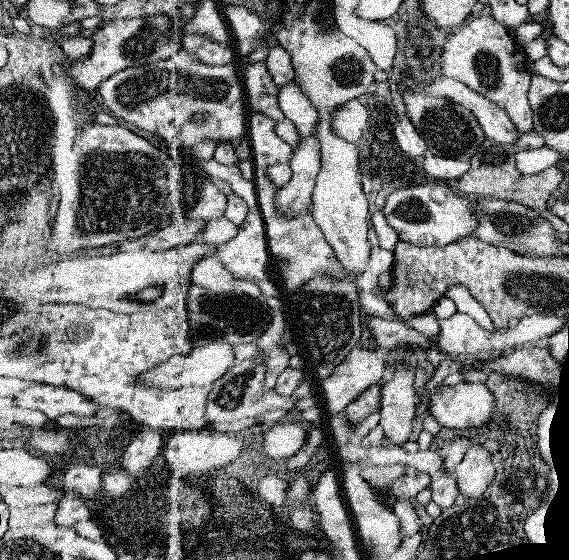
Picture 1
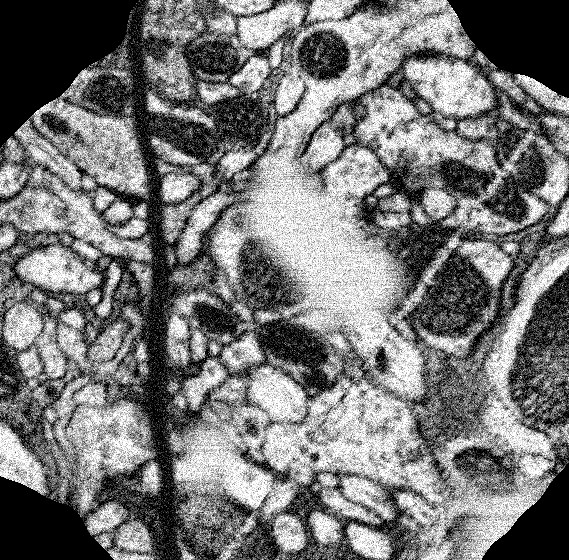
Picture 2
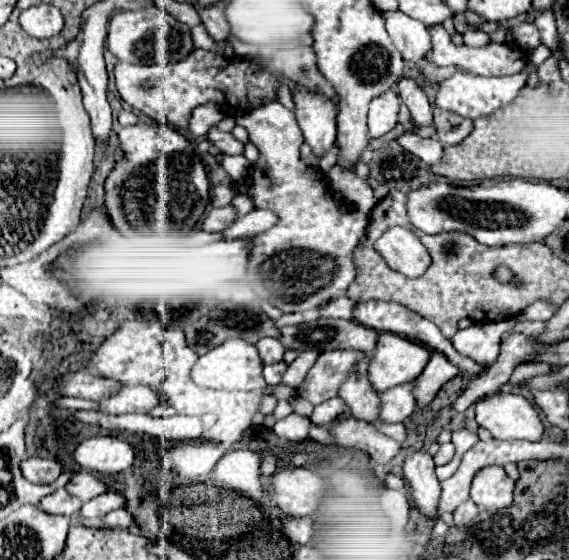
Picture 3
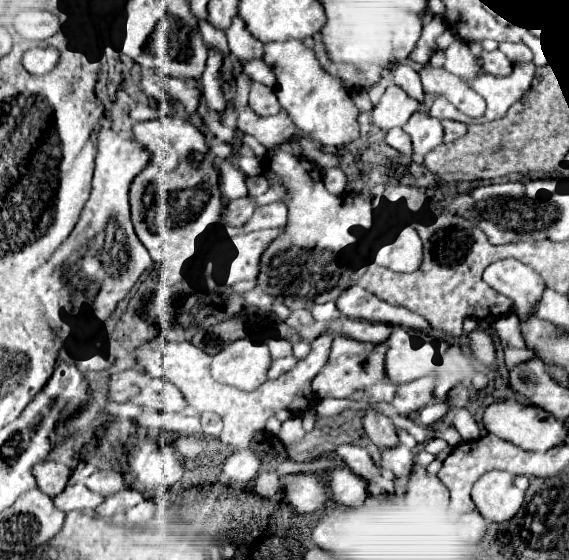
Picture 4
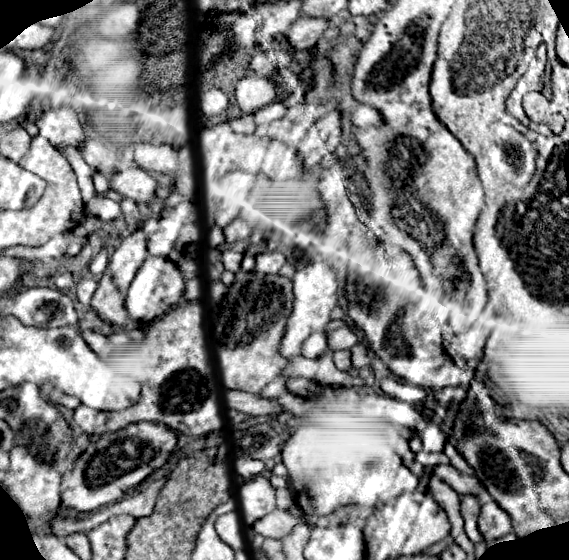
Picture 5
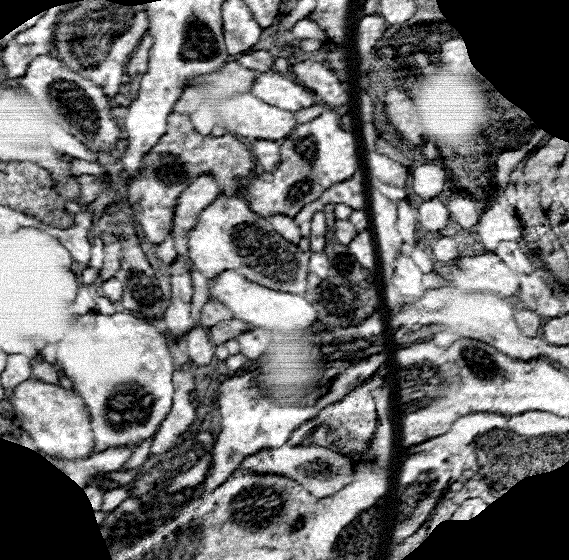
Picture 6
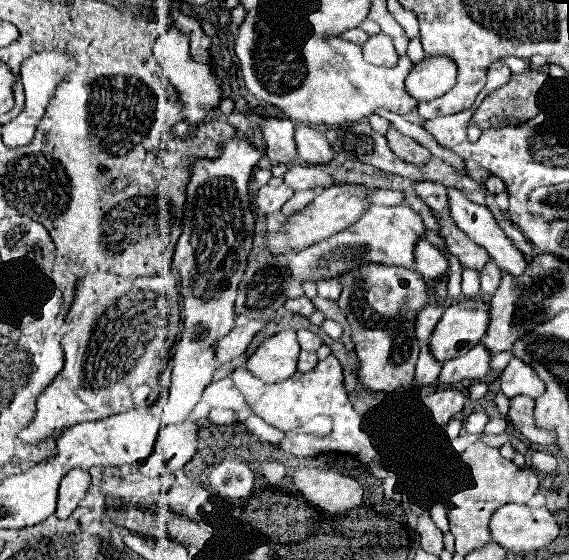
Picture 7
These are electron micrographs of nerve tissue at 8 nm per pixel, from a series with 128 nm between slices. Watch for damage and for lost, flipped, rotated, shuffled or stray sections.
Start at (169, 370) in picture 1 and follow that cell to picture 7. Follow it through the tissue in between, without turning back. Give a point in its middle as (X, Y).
(277, 359)

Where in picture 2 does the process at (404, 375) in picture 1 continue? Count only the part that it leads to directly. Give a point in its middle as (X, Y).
(101, 349)

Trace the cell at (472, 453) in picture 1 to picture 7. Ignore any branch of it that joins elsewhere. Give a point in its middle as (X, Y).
(518, 529)

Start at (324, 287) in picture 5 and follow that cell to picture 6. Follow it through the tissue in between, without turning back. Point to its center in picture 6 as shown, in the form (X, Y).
(260, 306)

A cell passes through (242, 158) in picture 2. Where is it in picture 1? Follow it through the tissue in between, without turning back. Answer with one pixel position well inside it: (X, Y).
(387, 239)

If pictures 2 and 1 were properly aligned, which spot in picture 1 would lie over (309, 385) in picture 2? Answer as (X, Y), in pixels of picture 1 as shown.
(216, 339)

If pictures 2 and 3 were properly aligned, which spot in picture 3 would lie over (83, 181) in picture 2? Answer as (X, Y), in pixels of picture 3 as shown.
(523, 325)

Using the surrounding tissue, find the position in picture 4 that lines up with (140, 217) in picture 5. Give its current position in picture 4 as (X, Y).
(405, 417)

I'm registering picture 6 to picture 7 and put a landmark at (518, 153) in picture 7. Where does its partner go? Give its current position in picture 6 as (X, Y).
(50, 166)

